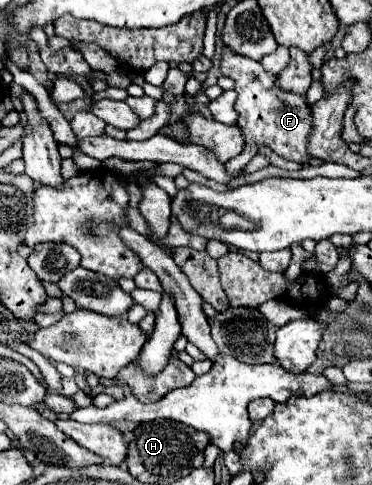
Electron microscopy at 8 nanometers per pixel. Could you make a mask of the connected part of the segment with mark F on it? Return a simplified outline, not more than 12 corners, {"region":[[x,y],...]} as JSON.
{"region":[[224,48],[220,70],[236,82],[244,152],[238,174],[268,146],[308,164],[306,98],[280,90],[256,60]]}

